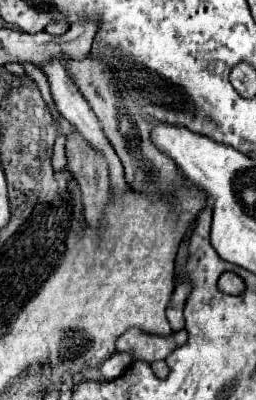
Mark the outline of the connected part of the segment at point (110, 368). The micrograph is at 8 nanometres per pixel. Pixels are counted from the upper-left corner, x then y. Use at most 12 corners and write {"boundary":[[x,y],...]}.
{"boundary":[[117,352],[99,370],[105,380],[115,380],[129,366],[129,354]]}

